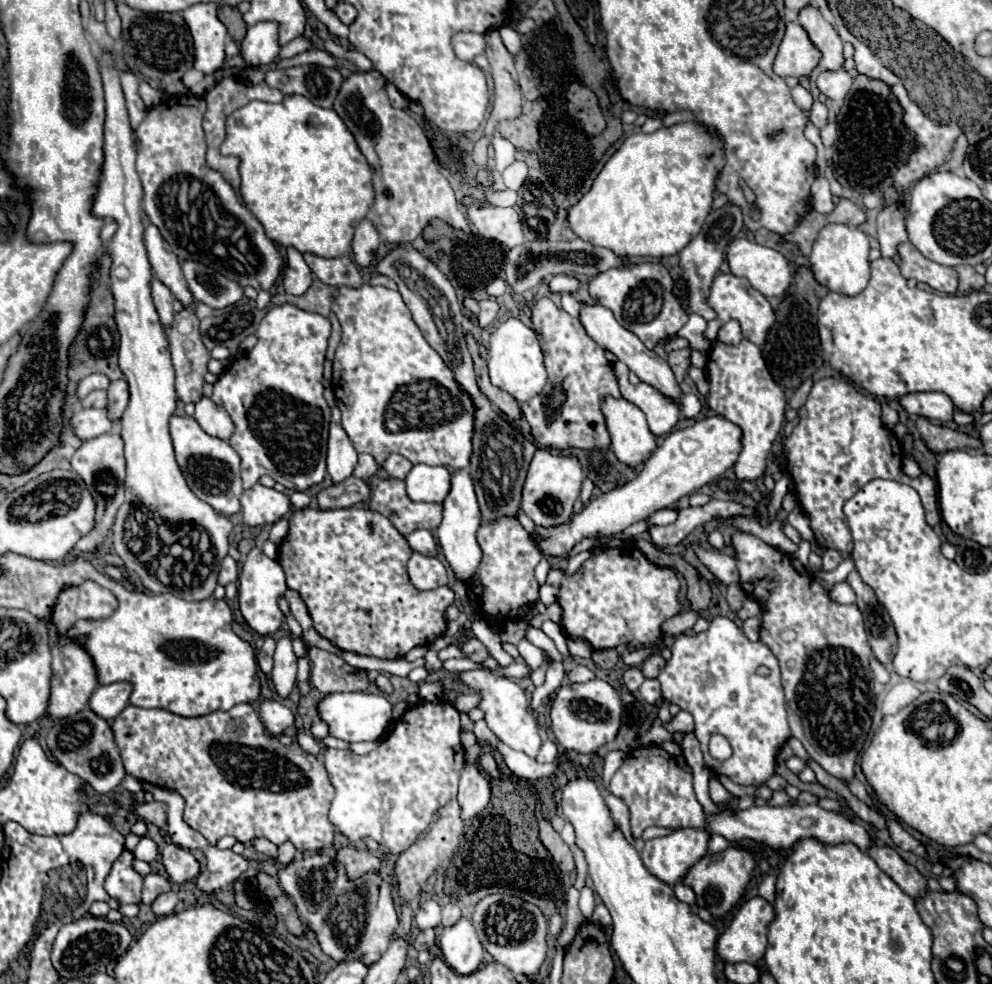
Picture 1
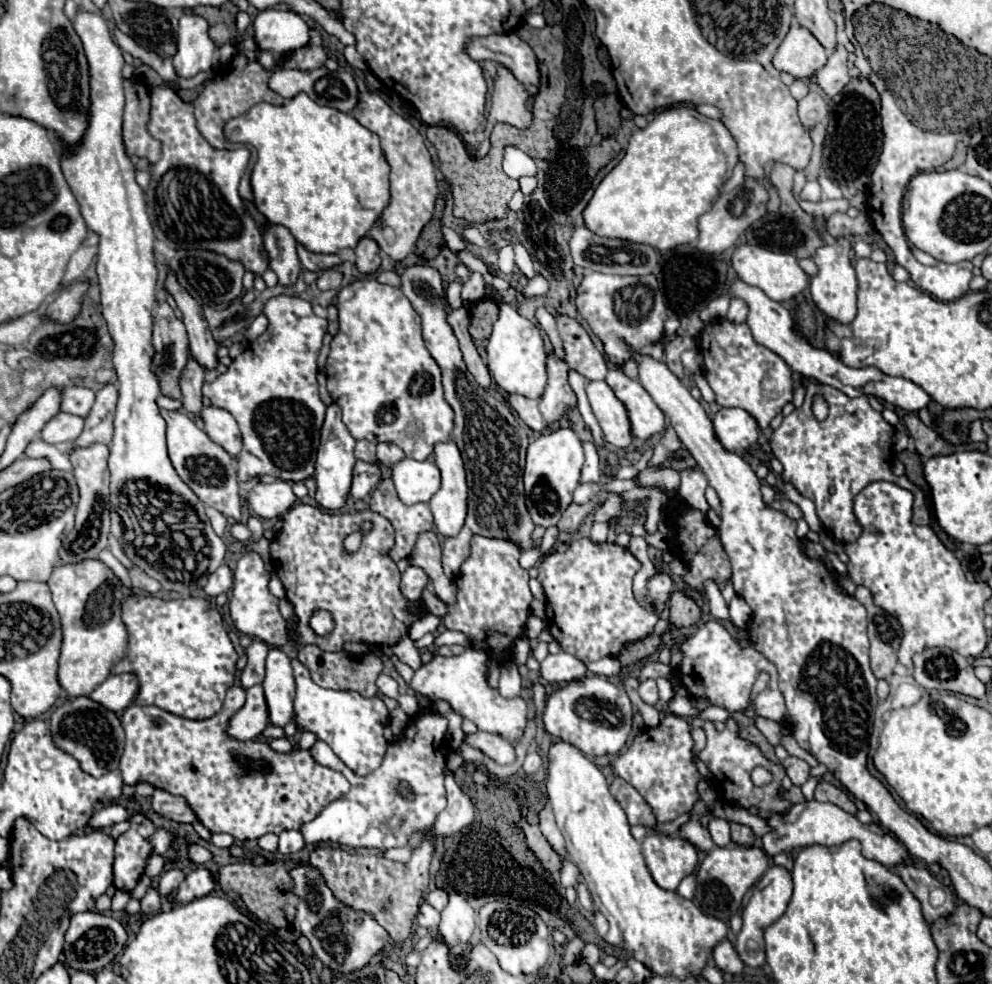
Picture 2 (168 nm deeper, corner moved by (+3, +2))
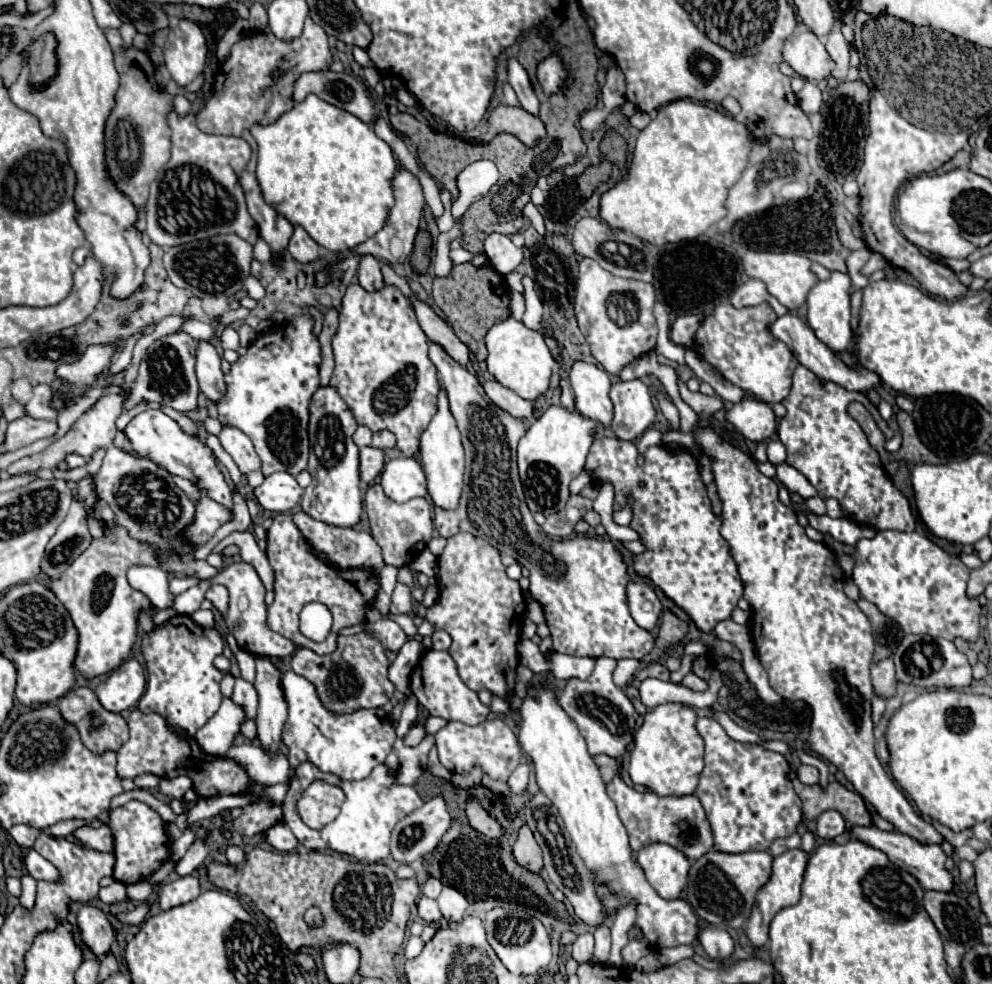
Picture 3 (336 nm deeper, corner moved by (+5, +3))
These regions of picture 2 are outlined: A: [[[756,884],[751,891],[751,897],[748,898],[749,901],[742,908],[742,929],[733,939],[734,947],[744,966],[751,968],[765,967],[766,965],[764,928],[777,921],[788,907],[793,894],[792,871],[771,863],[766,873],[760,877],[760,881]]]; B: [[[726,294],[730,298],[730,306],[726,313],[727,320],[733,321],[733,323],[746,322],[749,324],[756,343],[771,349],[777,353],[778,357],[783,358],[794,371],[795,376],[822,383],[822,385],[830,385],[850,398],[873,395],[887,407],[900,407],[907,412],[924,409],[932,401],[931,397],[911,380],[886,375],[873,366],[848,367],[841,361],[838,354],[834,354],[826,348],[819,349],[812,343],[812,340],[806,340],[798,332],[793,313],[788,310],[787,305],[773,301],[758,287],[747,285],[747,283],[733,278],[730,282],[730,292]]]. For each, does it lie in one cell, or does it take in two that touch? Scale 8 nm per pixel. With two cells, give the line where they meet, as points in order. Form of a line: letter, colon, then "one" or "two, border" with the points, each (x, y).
A: one
B: two, border (729, 297), (738, 296), (748, 306), (746, 321)

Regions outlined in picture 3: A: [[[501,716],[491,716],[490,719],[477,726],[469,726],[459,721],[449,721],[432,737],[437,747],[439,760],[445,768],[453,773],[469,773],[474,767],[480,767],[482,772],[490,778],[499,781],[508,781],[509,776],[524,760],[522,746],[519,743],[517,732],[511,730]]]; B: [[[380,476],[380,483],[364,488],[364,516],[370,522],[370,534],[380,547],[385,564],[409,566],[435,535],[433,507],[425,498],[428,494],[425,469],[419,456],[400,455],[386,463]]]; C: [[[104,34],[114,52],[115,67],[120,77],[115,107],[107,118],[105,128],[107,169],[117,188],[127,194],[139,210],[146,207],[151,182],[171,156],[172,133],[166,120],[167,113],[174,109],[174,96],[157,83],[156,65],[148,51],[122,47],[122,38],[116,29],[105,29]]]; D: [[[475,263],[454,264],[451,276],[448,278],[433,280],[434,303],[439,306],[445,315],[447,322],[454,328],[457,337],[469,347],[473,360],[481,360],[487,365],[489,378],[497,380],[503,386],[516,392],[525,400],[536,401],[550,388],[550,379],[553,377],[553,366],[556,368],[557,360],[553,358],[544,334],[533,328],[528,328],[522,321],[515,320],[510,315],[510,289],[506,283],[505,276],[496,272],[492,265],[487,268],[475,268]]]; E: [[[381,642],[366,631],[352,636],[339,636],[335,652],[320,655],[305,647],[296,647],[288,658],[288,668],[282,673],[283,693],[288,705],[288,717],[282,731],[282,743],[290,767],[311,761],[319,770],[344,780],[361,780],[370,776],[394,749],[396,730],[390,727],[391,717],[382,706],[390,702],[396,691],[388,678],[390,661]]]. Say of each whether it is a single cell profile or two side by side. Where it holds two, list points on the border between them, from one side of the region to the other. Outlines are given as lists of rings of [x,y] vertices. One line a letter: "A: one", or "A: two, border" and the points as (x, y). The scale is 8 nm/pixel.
A: one
B: two, border (380, 483), (384, 493), (395, 501), (404, 502), (417, 496), (424, 497)
C: one
D: two, border (509, 314), (504, 319), (495, 323), (486, 332), (484, 342), (487, 354), (484, 363)
E: two, border (288, 668), (306, 677), (314, 685), (318, 698), (334, 711), (381, 707)

